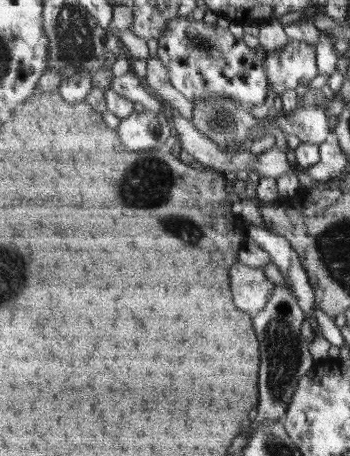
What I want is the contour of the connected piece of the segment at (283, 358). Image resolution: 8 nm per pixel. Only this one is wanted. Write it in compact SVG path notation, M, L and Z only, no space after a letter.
M277 286L274 296L263 310L255 316L256 333L260 333L262 343L262 371L260 371L260 415L262 419L281 420L292 403L299 381L309 373L314 365L310 353L310 343L302 335L302 325L307 318L299 306L297 297L289 288Z

